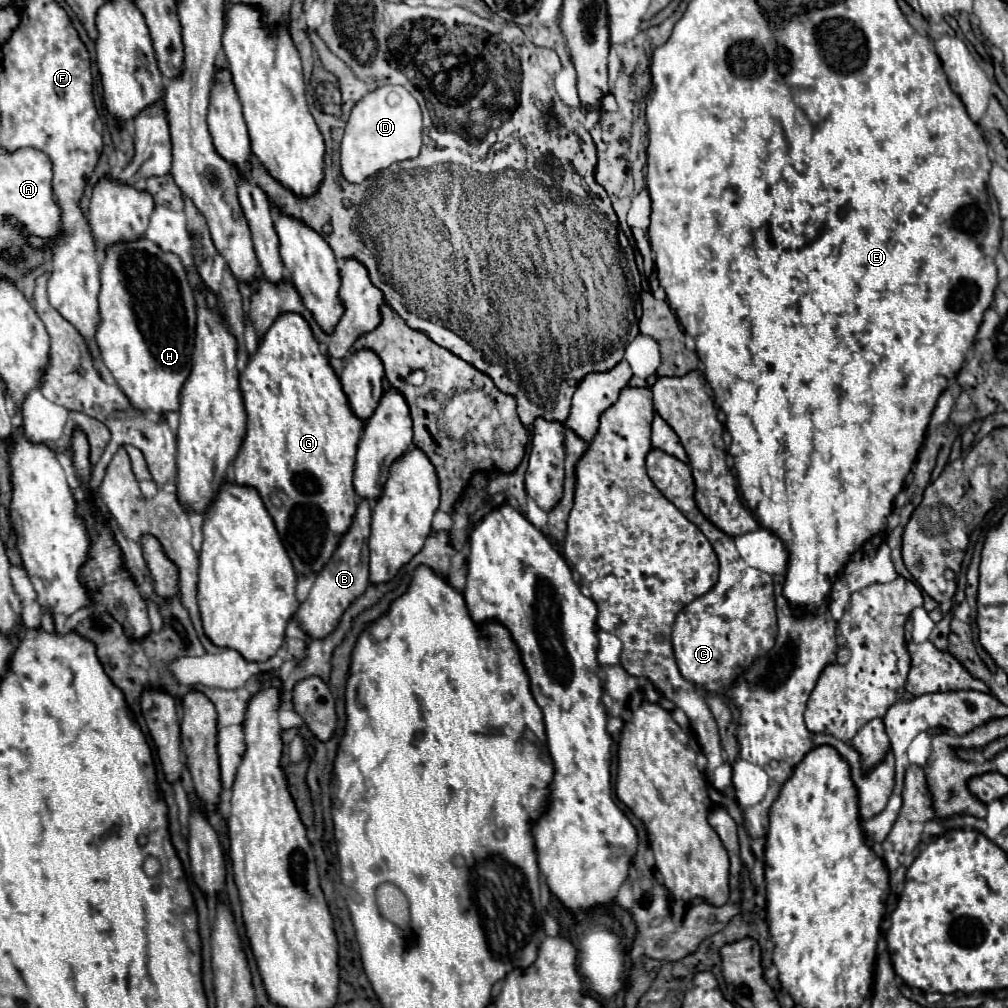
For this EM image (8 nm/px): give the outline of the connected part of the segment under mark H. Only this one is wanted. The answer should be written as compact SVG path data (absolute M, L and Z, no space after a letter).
M148 238L116 242L104 250L100 284L100 324L96 328L96 342L104 366L110 370L116 384L126 390L126 396L138 410L152 410L156 414L178 410L178 390L182 390L182 382L186 382L186 374L190 374L190 350L194 348L196 318L192 290L186 282L186 270L180 258L172 252L164 252Z

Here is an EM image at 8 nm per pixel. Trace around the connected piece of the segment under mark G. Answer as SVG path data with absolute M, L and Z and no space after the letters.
M294 312L280 314L260 338L256 352L250 354L246 368L240 374L240 388L246 408L246 434L232 462L234 480L240 486L254 486L260 492L296 574L318 574L330 560L334 546L338 546L338 538L346 534L346 526L350 526L358 504L352 472L356 446L362 434L362 420L352 412L340 378L334 372L330 358L320 350L308 322Z

